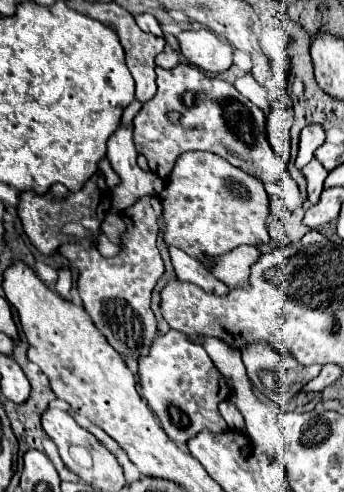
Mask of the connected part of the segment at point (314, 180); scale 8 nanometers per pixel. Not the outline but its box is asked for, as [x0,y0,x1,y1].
[302,160,326,204]

